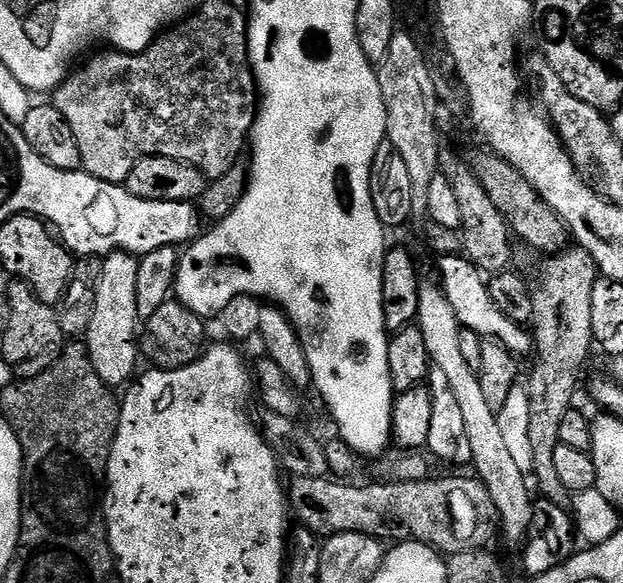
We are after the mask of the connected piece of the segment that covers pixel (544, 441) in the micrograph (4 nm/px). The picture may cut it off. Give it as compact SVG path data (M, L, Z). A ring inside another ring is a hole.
M565 249L555 255L547 256L543 262L540 272L536 275L533 313L530 322L531 330L534 332L536 364L532 367L528 383L526 382L528 401L531 403L528 438L530 440L531 459L536 465L540 465L542 461L550 463L554 457L554 449L560 446L559 423L565 413L573 406L572 399L580 370L583 369L588 354L594 351L592 326L590 325L590 293L598 281L596 262L586 252L579 249Z

